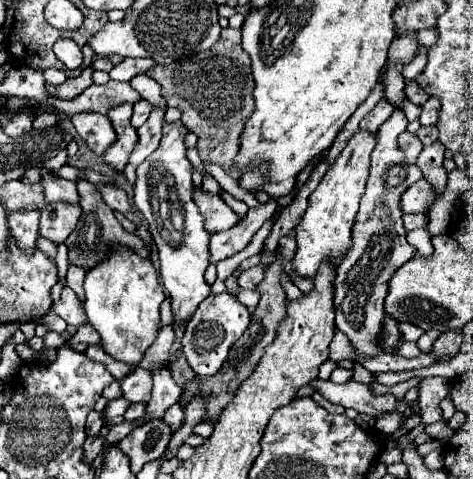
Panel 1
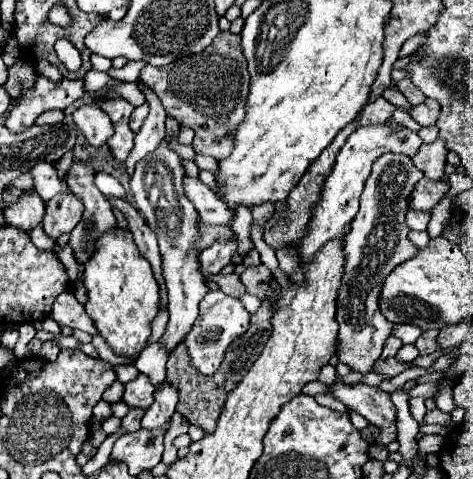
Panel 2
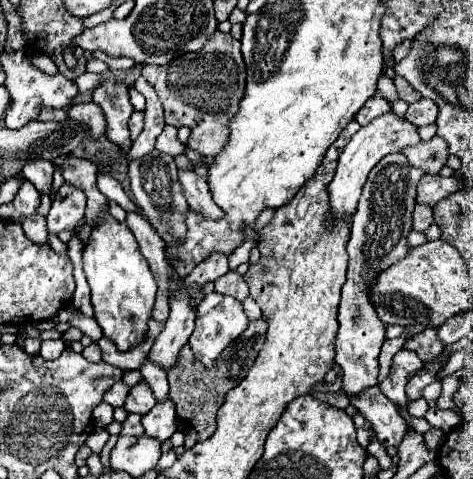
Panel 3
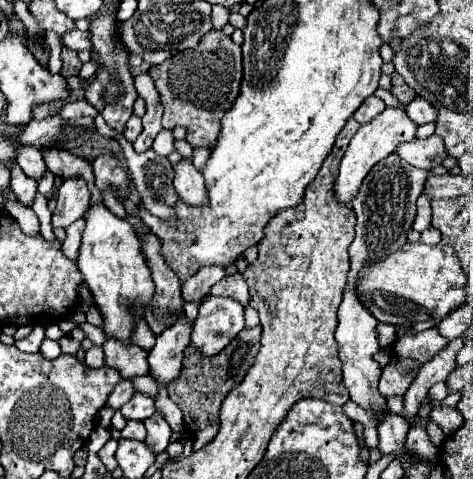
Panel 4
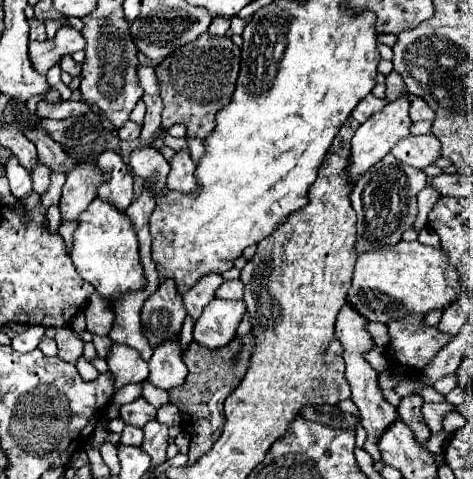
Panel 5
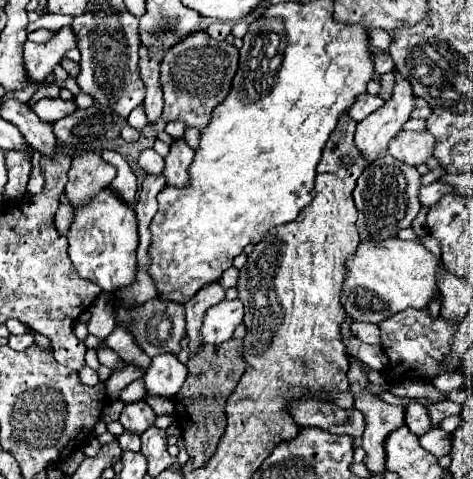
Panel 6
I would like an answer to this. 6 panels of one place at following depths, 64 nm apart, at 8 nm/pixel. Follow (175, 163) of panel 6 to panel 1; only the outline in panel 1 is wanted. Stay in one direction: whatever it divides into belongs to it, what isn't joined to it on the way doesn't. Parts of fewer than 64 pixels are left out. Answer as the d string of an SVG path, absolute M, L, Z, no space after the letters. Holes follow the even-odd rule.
M194 188L192 200L200 208L200 214L204 216L204 228L210 234L236 226L238 214L218 194L208 194L202 188Z

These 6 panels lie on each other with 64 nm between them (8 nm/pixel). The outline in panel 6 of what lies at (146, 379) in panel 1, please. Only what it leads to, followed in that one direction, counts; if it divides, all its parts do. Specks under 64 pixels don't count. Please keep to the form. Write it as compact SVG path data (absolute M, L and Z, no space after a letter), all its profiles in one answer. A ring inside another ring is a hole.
M144 400L126 404L122 410L122 416L120 416L124 430L132 432L132 434L142 434L150 426L154 426L154 420L156 420L156 414Z

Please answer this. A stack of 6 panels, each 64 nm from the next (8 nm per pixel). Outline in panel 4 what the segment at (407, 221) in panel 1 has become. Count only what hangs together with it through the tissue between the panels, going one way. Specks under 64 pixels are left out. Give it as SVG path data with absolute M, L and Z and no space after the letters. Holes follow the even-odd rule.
M420 194L418 198L418 214L416 214L416 220L414 220L414 230L422 232L430 226L430 200L426 194Z

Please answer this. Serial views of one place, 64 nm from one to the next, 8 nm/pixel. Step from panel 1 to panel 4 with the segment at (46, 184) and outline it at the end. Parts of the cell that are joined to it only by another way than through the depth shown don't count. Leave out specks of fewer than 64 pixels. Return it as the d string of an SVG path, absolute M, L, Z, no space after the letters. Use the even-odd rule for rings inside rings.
M20 146L16 162L24 170L24 174L30 176L30 178L34 178L34 180L38 180L42 176L42 172L46 170L40 150L34 148L34 146Z

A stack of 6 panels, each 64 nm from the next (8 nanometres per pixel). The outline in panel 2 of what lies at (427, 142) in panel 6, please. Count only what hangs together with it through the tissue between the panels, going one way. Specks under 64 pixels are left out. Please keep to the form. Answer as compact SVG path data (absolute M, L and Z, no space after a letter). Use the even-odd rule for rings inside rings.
M436 138L430 144L422 144L420 150L412 156L412 162L418 170L422 170L430 180L444 178L444 166L446 166L446 142Z

